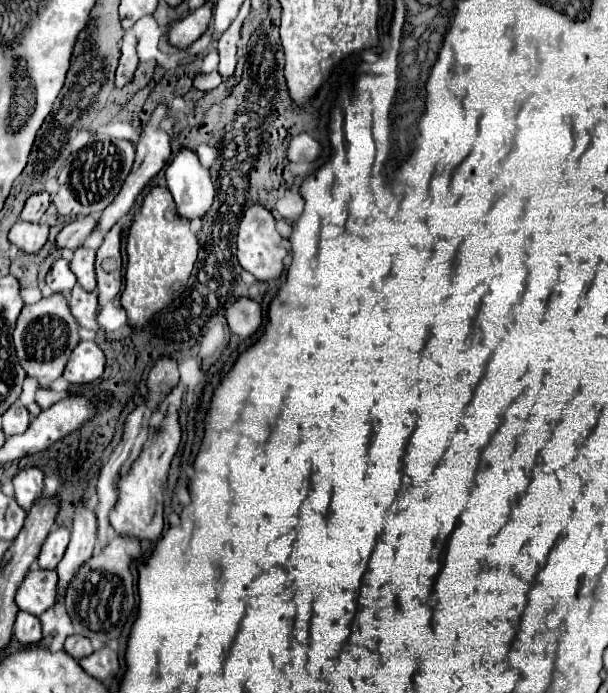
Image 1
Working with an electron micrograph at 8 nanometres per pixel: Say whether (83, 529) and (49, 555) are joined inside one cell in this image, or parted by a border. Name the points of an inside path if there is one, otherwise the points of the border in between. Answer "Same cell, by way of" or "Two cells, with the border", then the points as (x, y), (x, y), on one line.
Two cells, with the border (57, 569), (57, 565), (62, 561), (62, 558), (64, 557), (64, 554), (66, 553), (69, 544), (71, 538), (71, 527)

